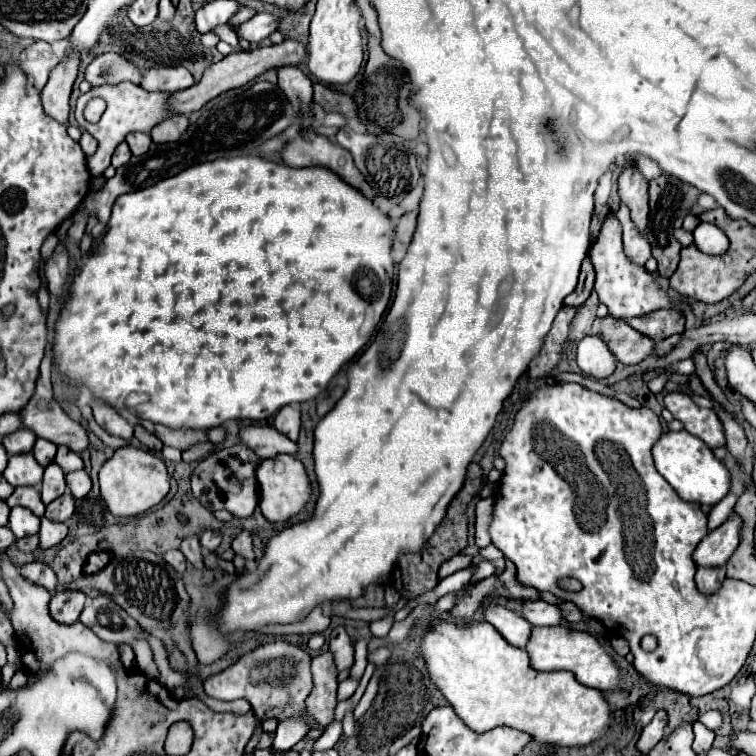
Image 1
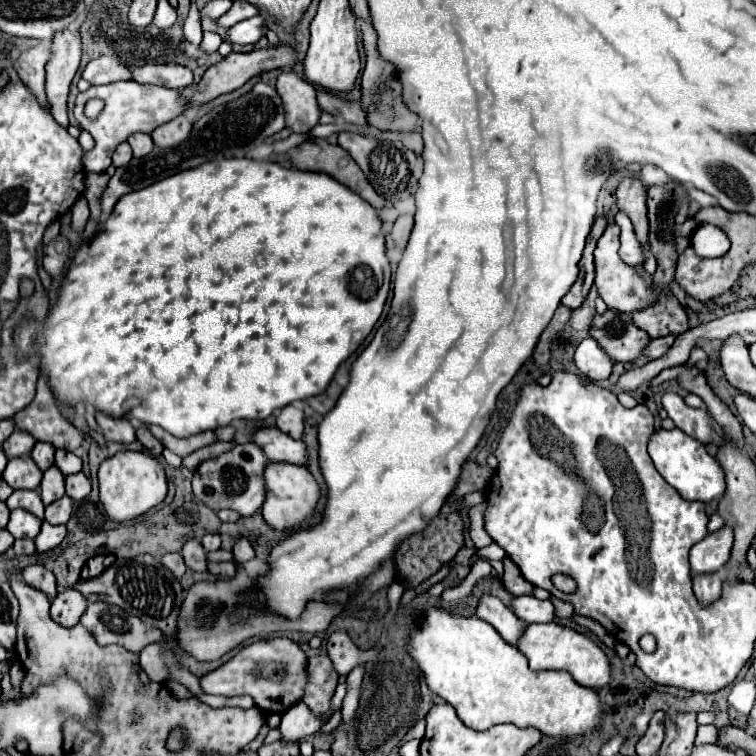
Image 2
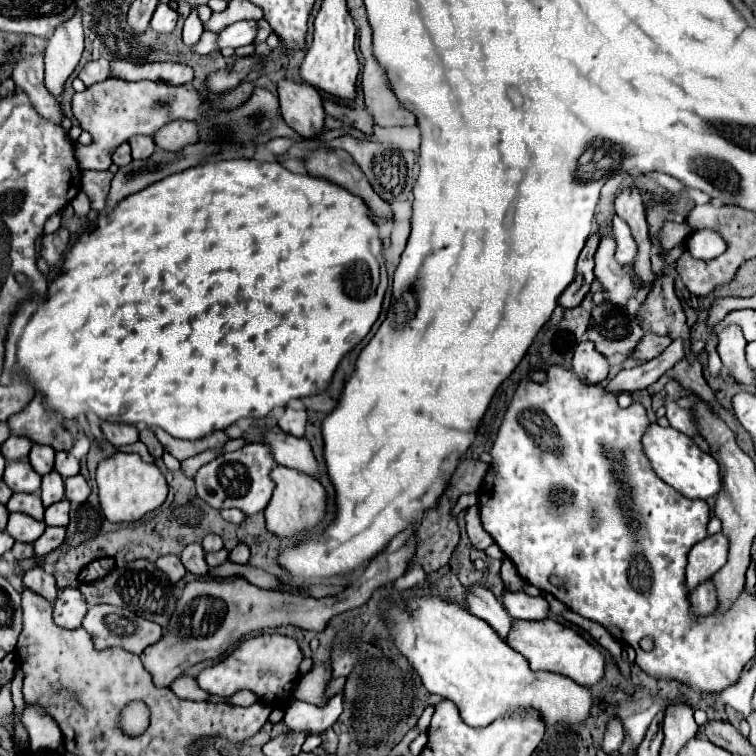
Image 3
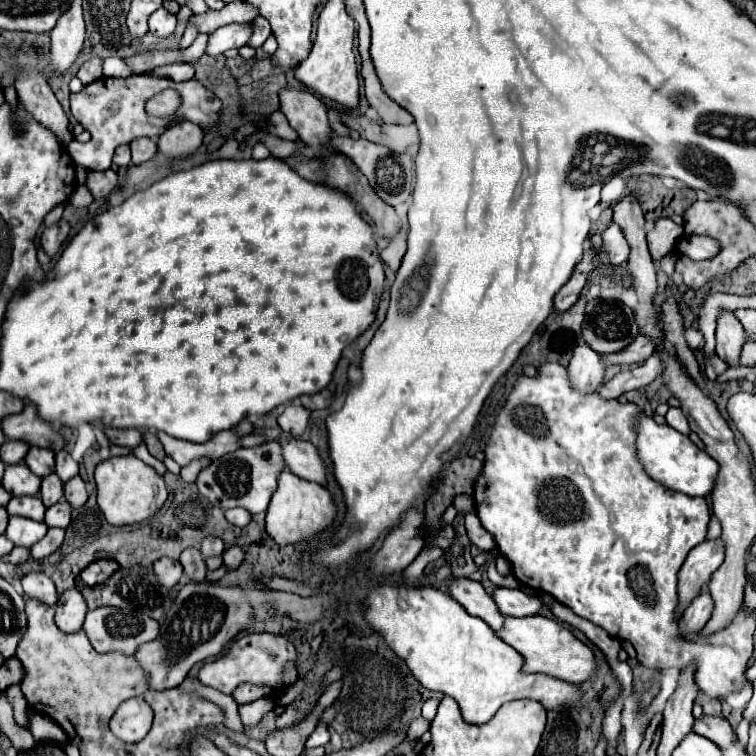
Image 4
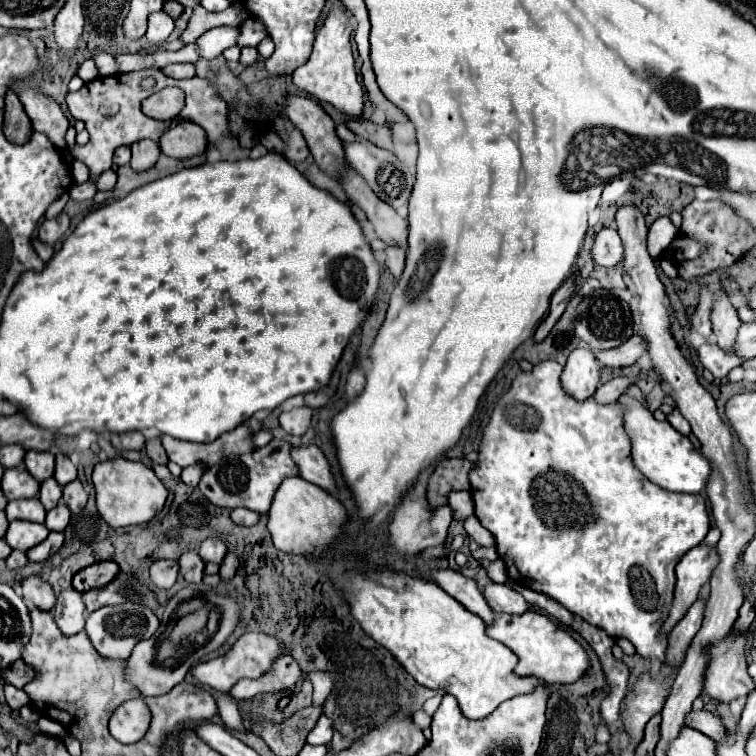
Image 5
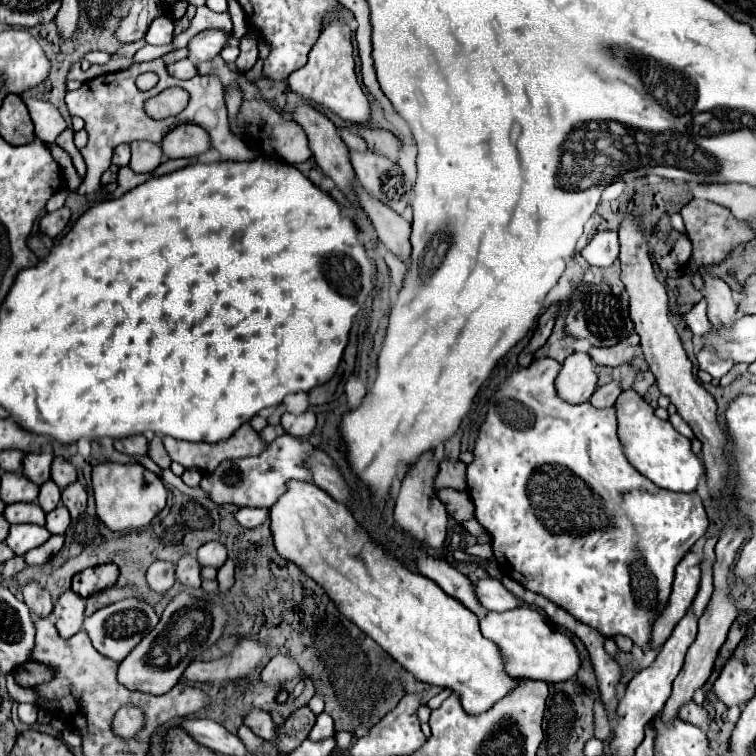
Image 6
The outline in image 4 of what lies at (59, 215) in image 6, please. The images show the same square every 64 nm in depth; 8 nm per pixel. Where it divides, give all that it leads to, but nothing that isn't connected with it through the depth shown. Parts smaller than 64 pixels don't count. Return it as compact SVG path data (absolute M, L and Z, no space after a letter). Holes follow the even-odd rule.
M62 218L58 224L54 226L48 226L42 230L42 236L40 236L40 244L42 248L46 250L48 256L56 256L60 246L66 242L68 238L68 232L70 232L70 224Z

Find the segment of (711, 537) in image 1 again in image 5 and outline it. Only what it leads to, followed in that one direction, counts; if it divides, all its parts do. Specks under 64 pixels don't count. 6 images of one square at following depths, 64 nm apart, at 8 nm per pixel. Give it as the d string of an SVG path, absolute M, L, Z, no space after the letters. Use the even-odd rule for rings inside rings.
M696 546L682 556L682 560L676 566L674 602L668 612L668 618L662 624L660 630L662 634L668 634L678 624L682 614L686 614L686 610L696 602L702 584L710 580L710 574L716 564L718 564L716 548L708 546Z

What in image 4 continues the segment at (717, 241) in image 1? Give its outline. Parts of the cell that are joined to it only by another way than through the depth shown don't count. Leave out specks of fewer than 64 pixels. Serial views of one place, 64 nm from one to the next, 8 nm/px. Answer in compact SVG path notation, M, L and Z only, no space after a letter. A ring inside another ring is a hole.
M682 236L674 248L678 256L688 256L692 260L708 260L718 254L718 242L704 236Z

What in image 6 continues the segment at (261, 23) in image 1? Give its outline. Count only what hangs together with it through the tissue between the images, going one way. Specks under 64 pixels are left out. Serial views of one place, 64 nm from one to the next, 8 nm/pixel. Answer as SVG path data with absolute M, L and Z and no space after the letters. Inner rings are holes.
M204 30L198 32L190 42L188 42L188 58L192 62L204 62L204 60L212 60L214 56L220 54L220 50L224 48L228 38L228 32L220 32L220 30Z

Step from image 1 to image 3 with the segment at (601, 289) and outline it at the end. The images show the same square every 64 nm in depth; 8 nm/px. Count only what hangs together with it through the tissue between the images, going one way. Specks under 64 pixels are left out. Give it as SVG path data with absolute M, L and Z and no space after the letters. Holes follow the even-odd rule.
M602 238L598 252L596 252L596 268L594 274L608 292L608 300L618 306L626 306L628 298L638 290L638 284L634 278L622 268L622 264L616 262L614 258L614 248L616 242L612 238Z

